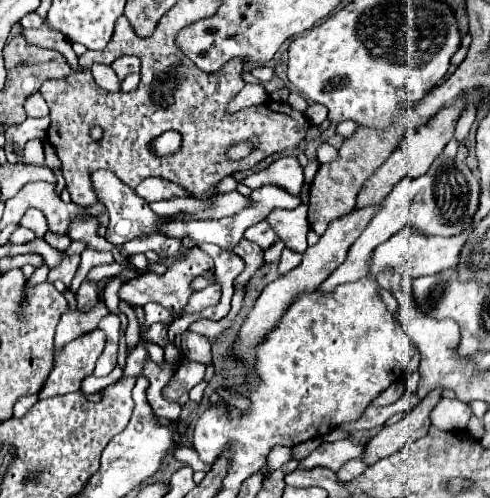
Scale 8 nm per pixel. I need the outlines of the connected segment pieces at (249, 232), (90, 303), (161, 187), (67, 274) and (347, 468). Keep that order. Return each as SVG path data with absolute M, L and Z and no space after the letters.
M260 221L246 229L246 239L258 243L262 249L268 249L278 239L278 235L272 231L272 227L266 221Z
M84 281L76 293L77 310L87 312L96 305L96 299L98 299L98 285L92 281Z
M144 179L138 187L136 187L136 193L140 197L144 197L146 201L160 201L160 199L170 199L170 197L190 197L182 187L166 181L166 179Z
M74 255L74 257L66 257L66 259L60 263L60 267L56 267L56 269L50 271L48 281L56 281L56 279L60 279L60 281L64 281L66 285L70 285L70 281L72 281L72 277L74 277L74 273L76 273L78 261L80 261L78 255Z
M352 459L352 461L348 461L340 471L338 471L338 477L340 477L340 481L354 481L356 477L360 477L364 471L366 471L366 463L362 461L362 459Z

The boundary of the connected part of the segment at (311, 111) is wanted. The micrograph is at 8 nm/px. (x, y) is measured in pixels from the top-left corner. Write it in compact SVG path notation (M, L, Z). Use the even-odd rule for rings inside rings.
M312 103L306 111L304 111L306 119L312 123L312 125L320 125L324 119L326 119L326 107L322 107L320 103Z

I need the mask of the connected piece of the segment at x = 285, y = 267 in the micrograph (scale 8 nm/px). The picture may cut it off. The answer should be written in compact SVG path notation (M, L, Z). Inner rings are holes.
M284 249L284 251L282 251L282 257L280 257L278 271L284 275L284 273L288 273L290 269L294 269L300 261L302 261L302 255L298 255L298 253L290 251L290 249Z

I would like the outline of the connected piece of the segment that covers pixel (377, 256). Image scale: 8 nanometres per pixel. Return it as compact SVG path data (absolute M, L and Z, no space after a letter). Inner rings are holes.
M412 225L404 227L392 239L388 239L386 243L376 247L376 251L372 253L372 259L370 259L370 275L378 275L380 271L392 269L392 271L402 271L402 275L408 275L410 279L414 279L414 277L434 275L434 273L452 269L458 263L458 253L460 253L468 233L470 233L470 229L466 229L462 235L444 239L444 237L424 237Z

